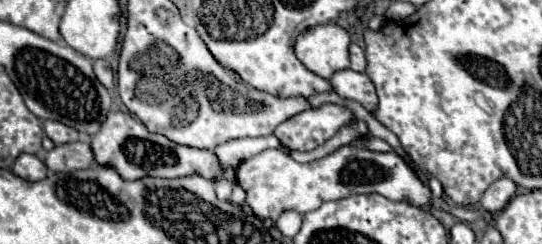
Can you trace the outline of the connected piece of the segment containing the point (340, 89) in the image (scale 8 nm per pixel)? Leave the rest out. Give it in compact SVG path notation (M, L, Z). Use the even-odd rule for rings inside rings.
M343 69L339 73L335 73L329 83L333 85L335 93L343 99L351 99L361 103L371 115L377 111L377 93L375 93L375 85L369 79L367 73L357 73L353 69Z

